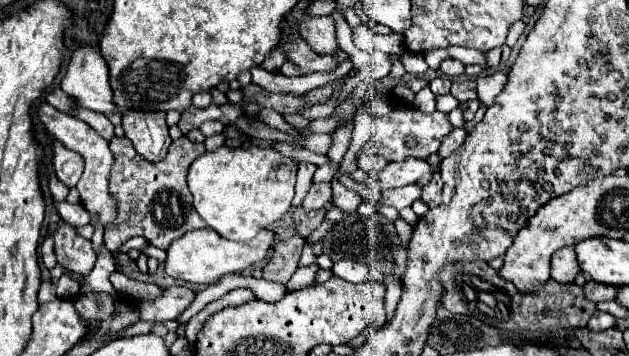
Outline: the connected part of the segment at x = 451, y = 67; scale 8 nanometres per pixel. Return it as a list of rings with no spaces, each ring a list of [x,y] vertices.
[[[446,58],[446,60],[442,60],[440,70],[442,70],[446,76],[460,76],[460,74],[464,74],[464,64],[462,64],[460,60]]]

